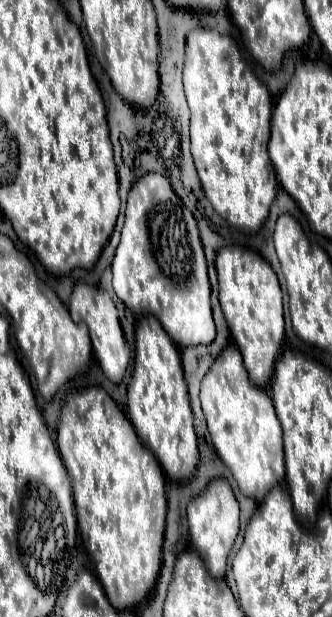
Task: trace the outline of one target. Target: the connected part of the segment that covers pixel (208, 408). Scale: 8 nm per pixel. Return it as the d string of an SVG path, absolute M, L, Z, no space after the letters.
M227 346L205 374L201 406L219 458L231 470L239 490L261 502L269 488L285 478L283 432L271 398L259 386L249 382L241 354L235 346Z

